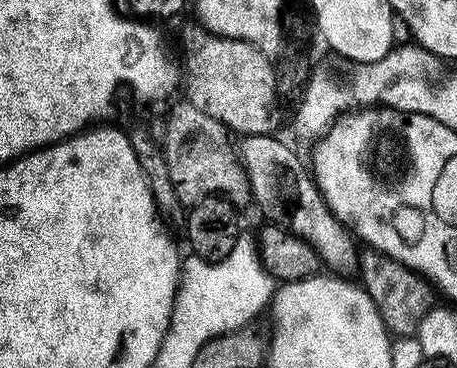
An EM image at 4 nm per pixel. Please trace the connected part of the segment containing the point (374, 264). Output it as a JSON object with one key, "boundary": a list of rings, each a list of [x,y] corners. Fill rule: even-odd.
{"boundary":[[[374,250],[364,251],[360,255],[357,276],[360,276],[358,279],[361,287],[369,294],[373,306],[377,306],[388,333],[396,337],[414,337],[418,333],[419,323],[437,300],[436,293],[422,276],[418,276],[401,262]]]}

